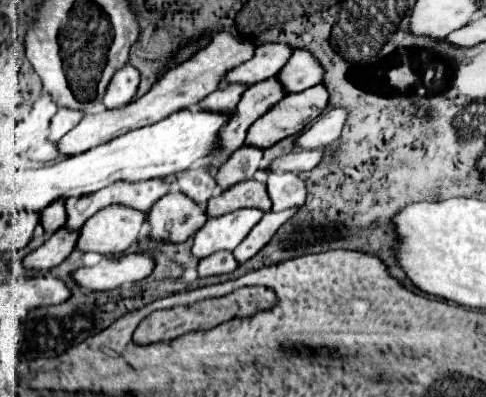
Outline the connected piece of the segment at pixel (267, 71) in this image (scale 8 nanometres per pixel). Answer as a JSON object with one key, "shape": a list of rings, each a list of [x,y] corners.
{"shape":[[[285,43],[259,45],[255,49],[253,59],[249,59],[247,63],[241,63],[241,67],[235,67],[233,71],[229,71],[229,75],[225,75],[225,79],[221,79],[219,87],[227,87],[229,83],[255,85],[259,81],[265,81],[279,73],[279,69],[285,65],[285,61],[289,59],[291,53],[293,53],[293,49],[289,49],[289,45],[285,45]]]}

